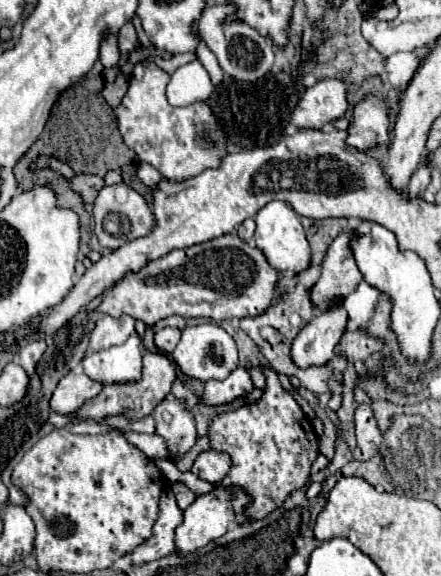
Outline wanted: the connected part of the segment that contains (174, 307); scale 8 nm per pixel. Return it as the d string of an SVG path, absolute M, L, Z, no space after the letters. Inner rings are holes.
M226 234L184 250L174 250L158 260L148 262L142 270L130 272L116 286L112 286L102 294L102 304L98 306L98 310L110 316L130 314L136 320L144 320L148 326L174 314L184 318L212 318L212 320L258 316L266 312L266 308L274 300L276 278L278 272L266 262L264 254L254 244L248 244L234 234Z

